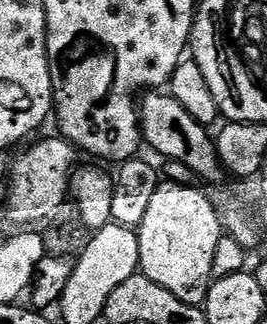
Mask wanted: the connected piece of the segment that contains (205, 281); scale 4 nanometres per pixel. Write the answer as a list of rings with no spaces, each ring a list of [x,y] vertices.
[[[161,183],[157,191],[153,191],[153,200],[149,202],[149,212],[139,224],[137,230],[140,241],[139,268],[153,283],[165,287],[165,291],[173,291],[177,299],[190,305],[202,306],[207,299],[213,280],[213,254],[217,252],[217,243],[225,235],[220,210],[199,190],[189,185],[173,185]]]

